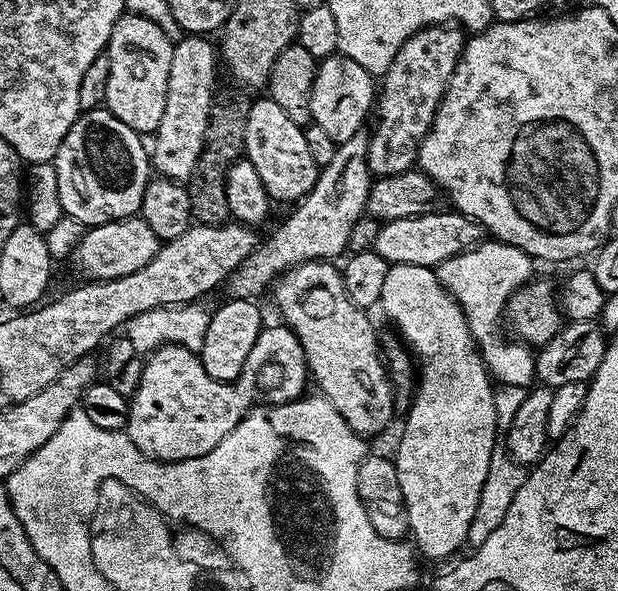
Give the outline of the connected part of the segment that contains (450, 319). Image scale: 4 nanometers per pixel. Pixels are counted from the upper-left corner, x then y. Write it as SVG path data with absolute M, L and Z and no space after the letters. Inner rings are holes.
M399 263L391 265L388 277L384 280L381 307L383 313L394 322L395 329L399 331L397 334L404 340L405 346L416 356L420 368L416 390L409 404L410 412L406 415L406 424L398 439L398 452L393 452L392 455L406 502L409 534L414 535L413 542L421 554L423 551L430 559L446 559L458 546L466 543L468 525L472 525L472 513L476 513L480 489L484 488L489 461L496 450L494 442L497 439L499 442L500 439L494 404L496 387L482 363L481 353L474 343L461 305L438 280L435 268Z

